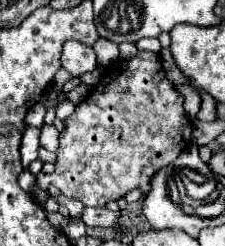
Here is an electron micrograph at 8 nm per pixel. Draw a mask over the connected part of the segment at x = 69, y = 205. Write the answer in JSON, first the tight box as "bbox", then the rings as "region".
{"bbox":[55,194,83,218],"region":[[[59,194],[59,196],[55,196],[55,200],[59,202],[59,206],[65,206],[67,210],[69,210],[69,214],[71,214],[71,218],[79,218],[79,214],[81,214],[81,210],[83,210],[83,204],[79,204],[79,200],[75,200],[75,198],[67,198],[67,196],[63,196],[63,194]]]}

